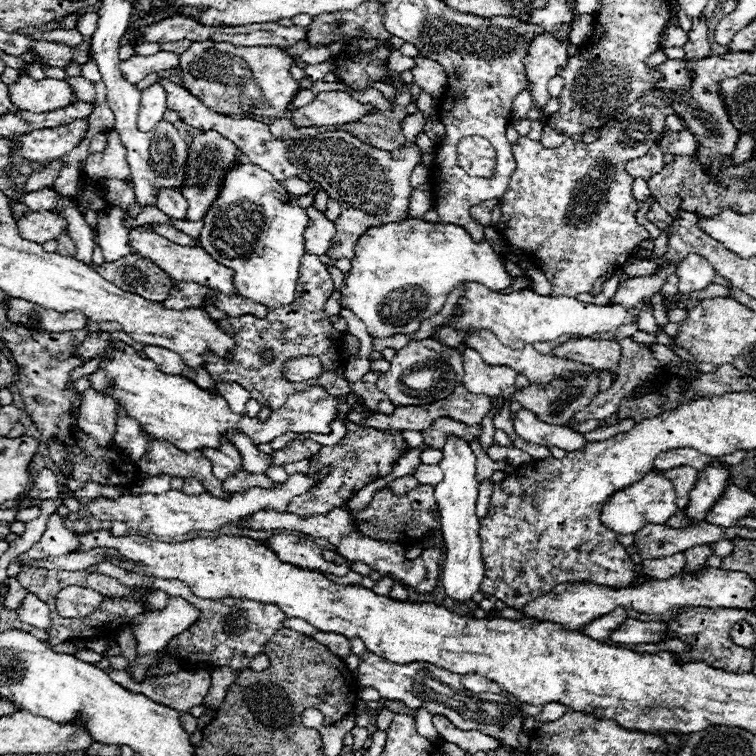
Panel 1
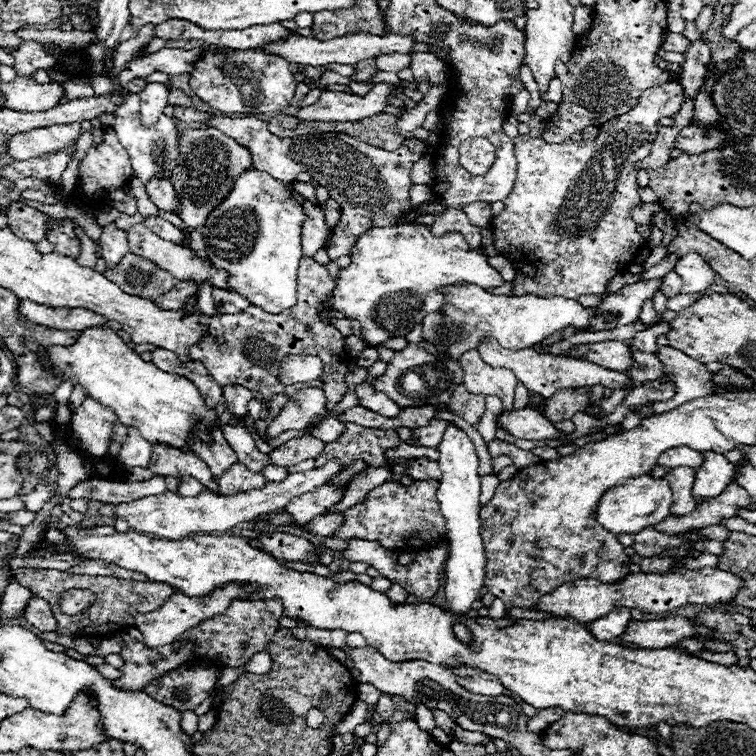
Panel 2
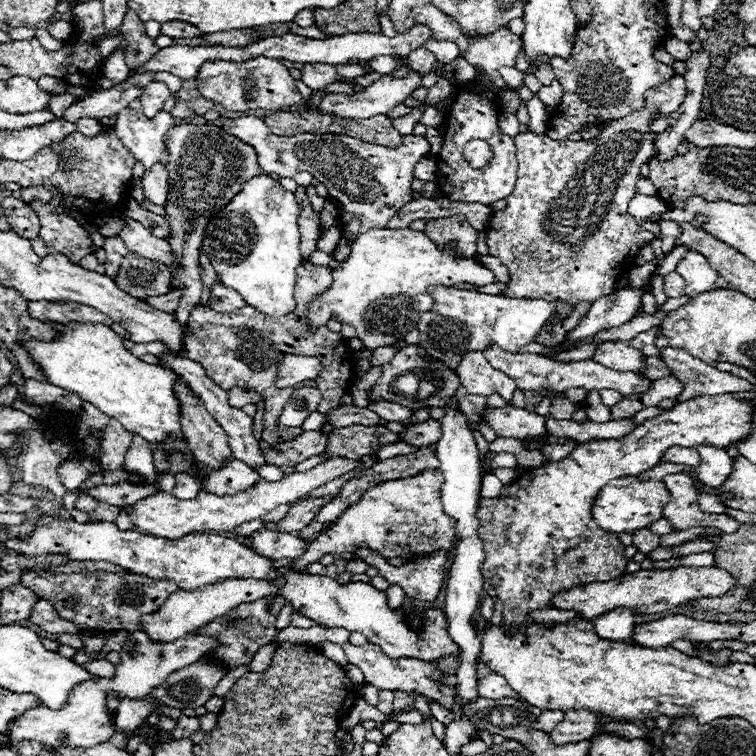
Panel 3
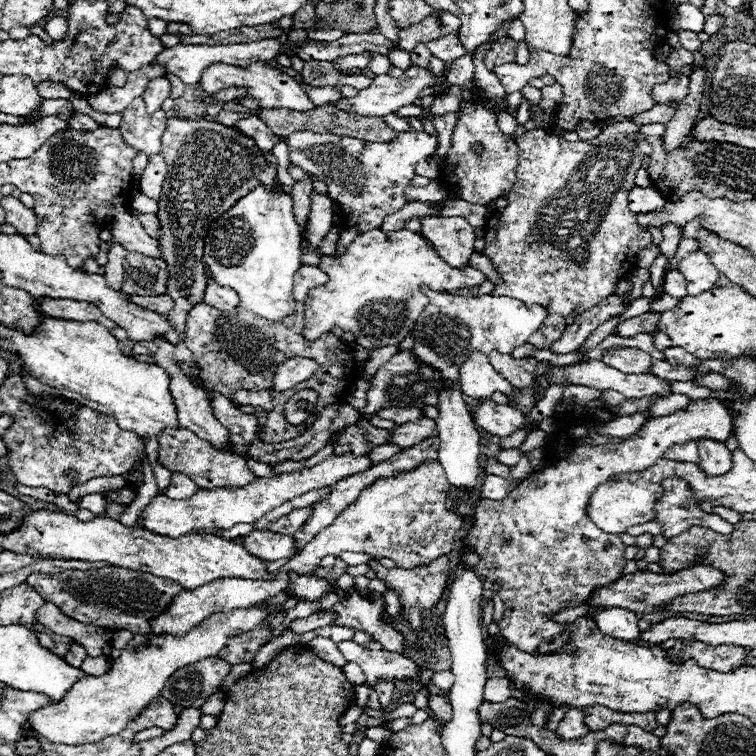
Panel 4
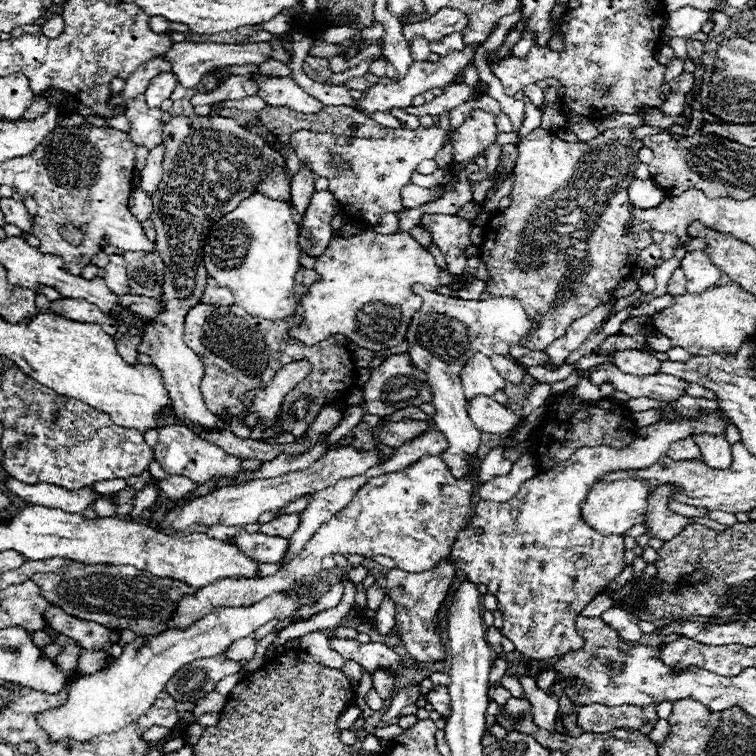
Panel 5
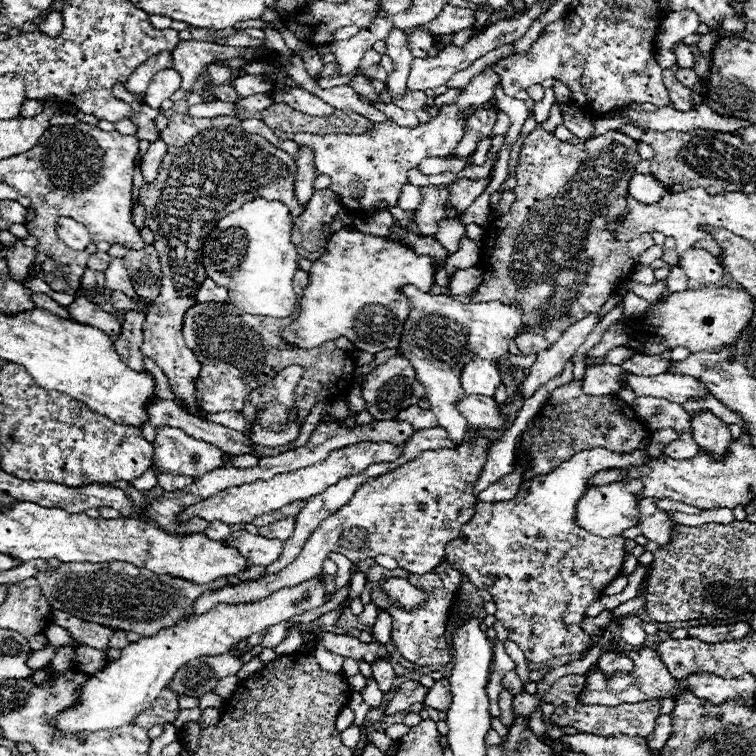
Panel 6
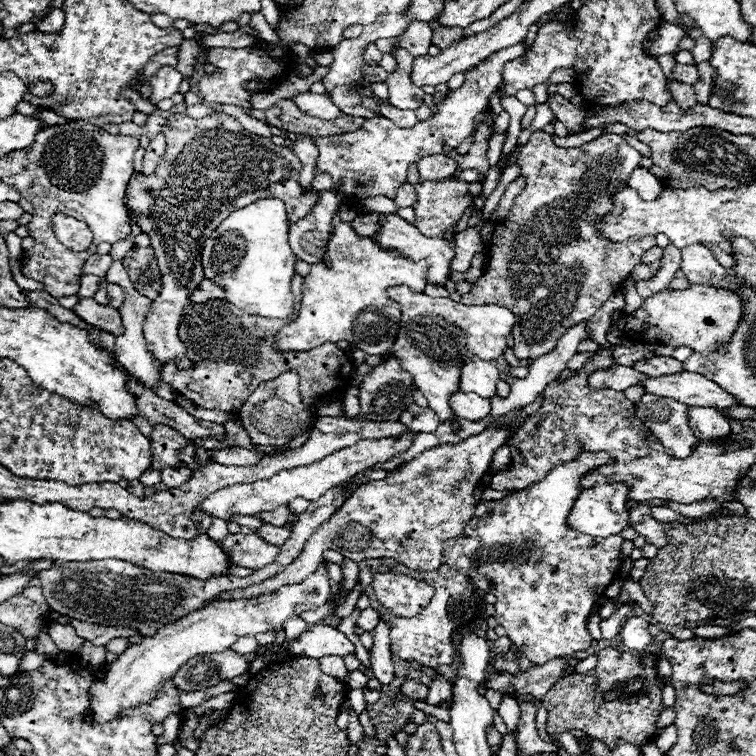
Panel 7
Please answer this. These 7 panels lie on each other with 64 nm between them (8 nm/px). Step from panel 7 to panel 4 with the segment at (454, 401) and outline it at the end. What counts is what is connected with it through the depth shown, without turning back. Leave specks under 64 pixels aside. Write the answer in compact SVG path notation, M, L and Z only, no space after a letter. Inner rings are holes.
M482 400L474 414L474 422L478 424L480 430L486 430L488 434L500 438L510 436L528 424L524 412L512 406L498 406L492 400Z

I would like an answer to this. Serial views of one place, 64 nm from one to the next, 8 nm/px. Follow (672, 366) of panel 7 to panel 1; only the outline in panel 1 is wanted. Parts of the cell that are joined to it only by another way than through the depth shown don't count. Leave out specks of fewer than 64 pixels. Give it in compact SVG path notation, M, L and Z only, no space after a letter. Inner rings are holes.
M592 336L586 338L570 338L558 344L552 350L554 356L574 360L580 364L588 364L596 370L616 370L620 362L620 346L612 340L594 340Z

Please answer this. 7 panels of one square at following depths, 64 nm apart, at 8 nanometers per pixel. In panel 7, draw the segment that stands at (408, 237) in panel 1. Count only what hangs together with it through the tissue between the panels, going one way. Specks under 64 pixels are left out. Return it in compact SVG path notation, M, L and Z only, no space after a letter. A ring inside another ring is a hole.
M338 212L332 226L334 234L328 240L324 258L312 264L310 274L304 278L300 314L294 322L280 328L274 348L284 352L306 352L324 342L348 340L366 354L380 356L390 352L398 336L402 312L398 302L390 300L388 288L406 284L414 291L423 291L428 284L428 264L426 260L412 262L394 250L382 250L370 236L360 238L346 222L340 220Z

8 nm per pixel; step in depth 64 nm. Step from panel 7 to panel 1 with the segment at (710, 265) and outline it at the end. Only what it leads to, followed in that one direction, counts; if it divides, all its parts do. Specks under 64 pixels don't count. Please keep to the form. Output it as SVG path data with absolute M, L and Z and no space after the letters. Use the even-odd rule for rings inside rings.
M690 254L690 258L678 262L676 276L680 278L680 292L696 292L712 284L714 268L704 258L698 258L698 254Z

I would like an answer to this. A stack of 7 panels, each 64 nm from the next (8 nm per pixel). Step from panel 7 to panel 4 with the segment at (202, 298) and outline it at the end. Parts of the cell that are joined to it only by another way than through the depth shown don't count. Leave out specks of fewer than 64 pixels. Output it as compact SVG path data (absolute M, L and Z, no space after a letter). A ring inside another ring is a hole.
M208 280L208 288L206 288L206 294L204 294L204 304L210 304L218 310L230 312L230 310L240 306L240 298L234 290L218 286L214 280Z

